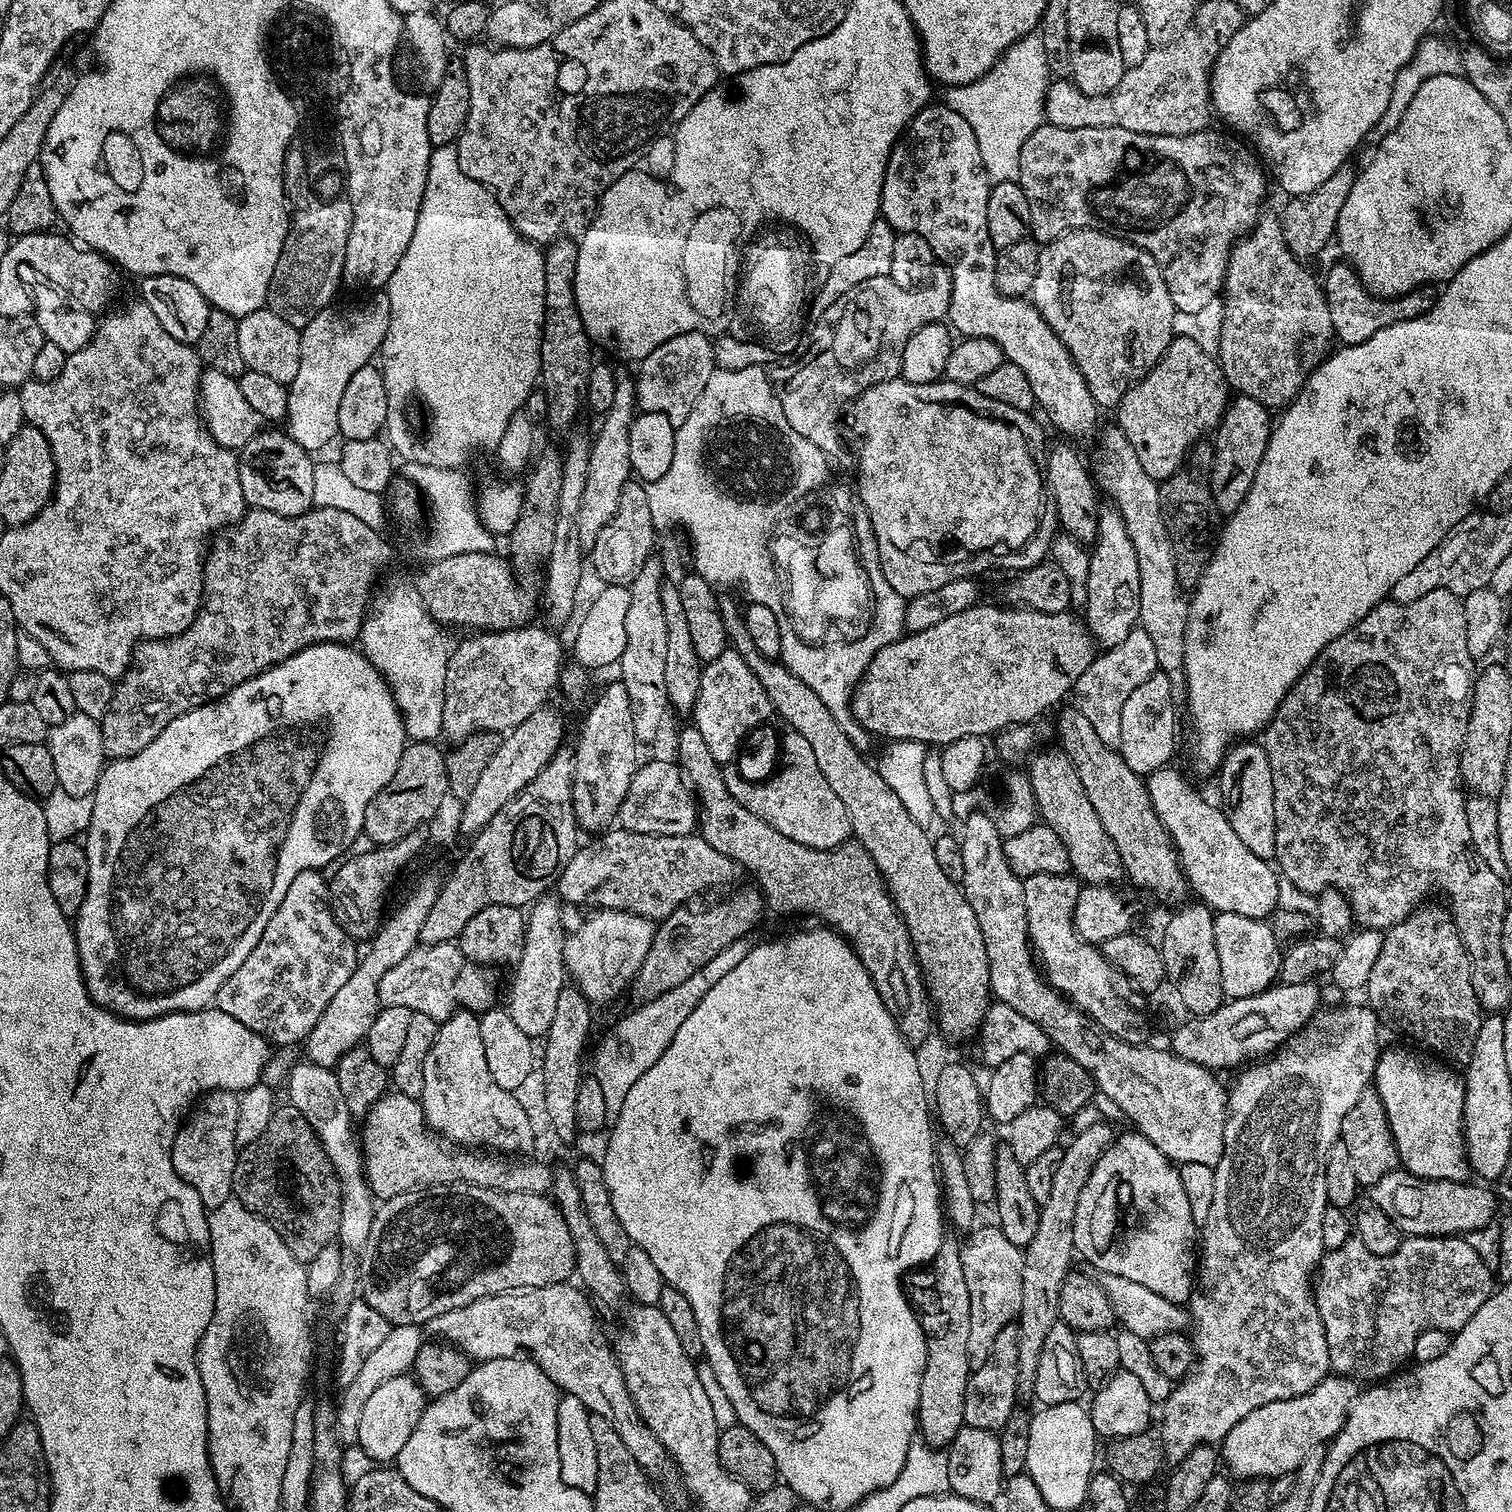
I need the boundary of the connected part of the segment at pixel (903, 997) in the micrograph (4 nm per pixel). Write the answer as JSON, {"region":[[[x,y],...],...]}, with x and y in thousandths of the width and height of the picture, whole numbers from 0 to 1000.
{"region":[[[454,480],[450,484],[447,489],[448,505],[452,509],[455,518],[462,530],[462,543],[462,550],[466,554],[475,565],[488,570],[493,577],[498,577],[509,601],[514,601],[516,603],[530,603],[532,606],[543,606],[546,612],[555,616],[567,631],[570,639],[575,644],[578,649],[578,655],[583,660],[586,668],[591,673],[597,687],[600,690],[608,692],[614,688],[614,685],[618,683],[618,667],[614,660],[614,653],[608,642],[608,637],[606,636],[606,626],[603,624],[602,618],[599,615],[599,610],[590,596],[587,586],[585,584],[581,573],[578,573],[578,567],[567,557],[556,558],[554,561],[541,562],[536,560],[530,560],[530,557],[525,557],[525,554],[520,554],[520,552],[515,552],[509,544],[504,544],[501,538],[496,538],[491,530],[483,525],[479,517],[478,507],[470,499],[464,485],[459,480]]]}

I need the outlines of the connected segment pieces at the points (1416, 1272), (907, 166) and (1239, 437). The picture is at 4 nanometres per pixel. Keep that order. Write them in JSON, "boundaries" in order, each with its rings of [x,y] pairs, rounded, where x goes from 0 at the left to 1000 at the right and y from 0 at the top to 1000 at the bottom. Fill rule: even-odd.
{"boundaries":[[[[933,817],[927,819],[924,826],[916,831],[907,829],[897,819],[892,819],[884,826],[876,827],[873,833],[873,838],[869,844],[869,856],[872,869],[874,872],[874,877],[877,880],[877,888],[881,901],[880,907],[883,909],[891,910],[897,914],[901,914],[901,913],[905,913],[902,914],[913,914],[925,908],[934,899],[935,885],[938,885],[940,880],[956,880],[958,882],[965,881],[967,877],[970,877],[970,874],[972,874],[972,872],[975,872],[978,864],[980,864],[980,861],[983,861],[983,858],[987,856],[988,854],[987,847],[988,847],[988,841],[985,834],[979,831],[968,817]]],[[[616,67],[603,79],[590,98],[583,120],[582,142],[593,155],[604,153],[607,155],[607,157],[612,157],[617,170],[627,177],[630,182],[630,190],[628,188],[628,198],[626,201],[626,214],[636,223],[657,225],[663,231],[665,239],[673,242],[676,247],[679,247],[686,268],[688,271],[690,269],[694,279],[706,288],[720,288],[722,285],[726,285],[726,268],[710,237],[682,200],[674,196],[663,196],[659,188],[660,165],[657,160],[655,160],[655,152],[652,149],[652,134],[655,125],[656,122],[652,115],[652,110],[649,110],[649,102],[647,102],[647,94],[644,91],[644,86],[642,86],[642,81],[639,81],[636,75],[631,75],[626,69]]],[[[821,261],[813,264],[812,271],[807,277],[807,282],[803,286],[804,294],[802,296],[802,315],[799,319],[808,340],[819,337],[819,335],[821,335],[821,329],[827,327],[827,321],[829,321],[829,313],[832,313],[832,308],[835,306],[835,300],[837,300],[842,282],[842,273],[835,269],[835,266],[829,266],[829,263]]]]}

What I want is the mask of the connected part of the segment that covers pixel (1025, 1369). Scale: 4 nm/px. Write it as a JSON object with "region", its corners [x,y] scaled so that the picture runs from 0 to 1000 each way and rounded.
{"region":[[[726,742],[721,744],[720,746],[712,748],[710,751],[710,753],[707,757],[703,757],[702,769],[700,769],[700,774],[697,775],[697,782],[694,784],[694,790],[692,791],[692,795],[688,798],[687,813],[684,816],[684,819],[681,819],[680,825],[677,826],[676,864],[671,875],[673,880],[673,917],[675,921],[677,922],[682,921],[684,917],[684,909],[687,909],[687,898],[689,896],[689,888],[692,886],[692,882],[694,882],[694,877],[699,876],[701,870],[701,854],[710,838],[709,831],[710,831],[712,828],[710,803],[713,800],[713,792],[716,792],[716,784],[718,784],[726,766],[729,766],[729,763],[735,758],[737,748],[735,749],[734,744]]]}

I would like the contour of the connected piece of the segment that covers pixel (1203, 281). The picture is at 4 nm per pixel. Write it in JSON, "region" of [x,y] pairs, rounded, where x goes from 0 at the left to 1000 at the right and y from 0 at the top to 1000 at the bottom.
{"region":[[[692,81],[688,82],[687,86],[684,86],[684,89],[681,89],[681,91],[679,91],[675,103],[673,121],[676,123],[676,126],[679,128],[679,134],[681,136],[680,149],[682,158],[690,163],[712,151],[725,151],[728,153],[735,153],[735,155],[741,156],[743,159],[746,159],[750,163],[758,165],[758,168],[761,168],[761,171],[763,171],[766,179],[769,179],[771,192],[774,192],[774,200],[776,200],[778,206],[790,208],[797,202],[805,200],[810,190],[810,182],[812,178],[812,171],[816,162],[827,153],[828,150],[831,149],[831,146],[835,142],[833,137],[835,136],[836,129],[839,127],[839,117],[837,116],[837,109],[832,105],[831,101],[822,92],[815,89],[809,90],[807,87],[802,87],[788,87],[784,90],[769,90],[769,89],[753,89],[750,86],[742,86],[741,85],[708,86]]]}

